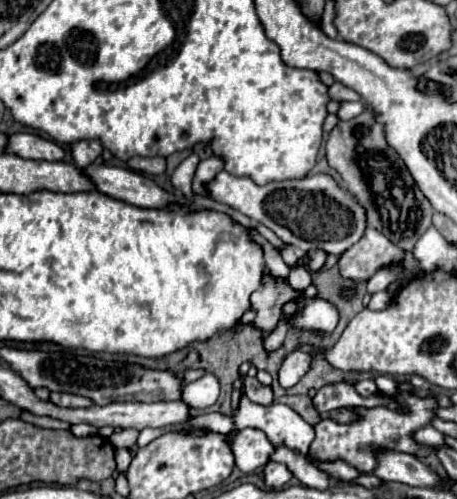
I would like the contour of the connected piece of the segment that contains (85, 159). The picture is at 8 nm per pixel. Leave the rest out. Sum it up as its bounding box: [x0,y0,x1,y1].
[70,141,102,169]

